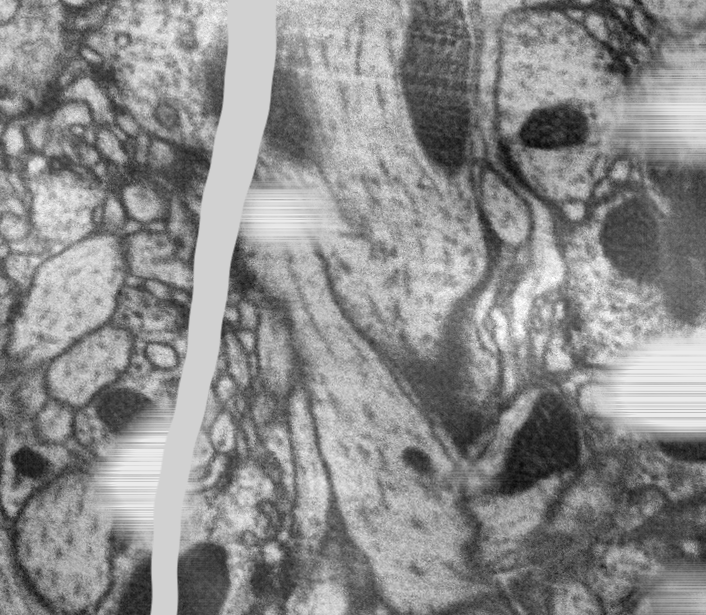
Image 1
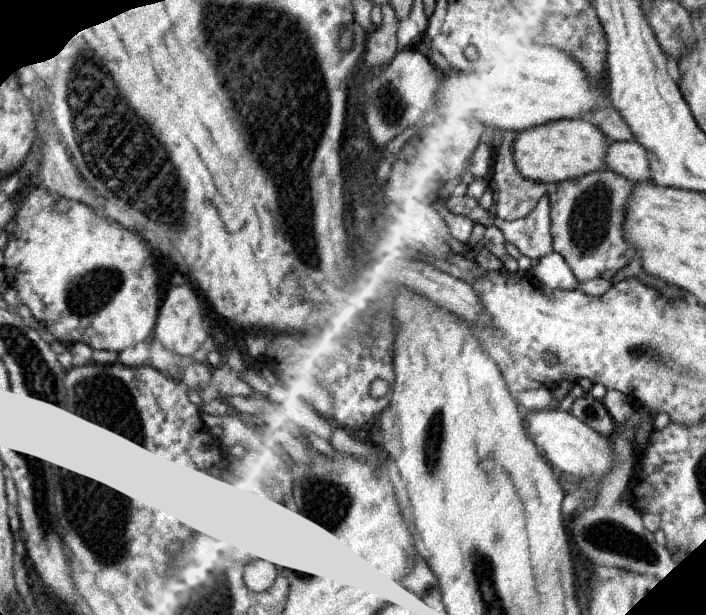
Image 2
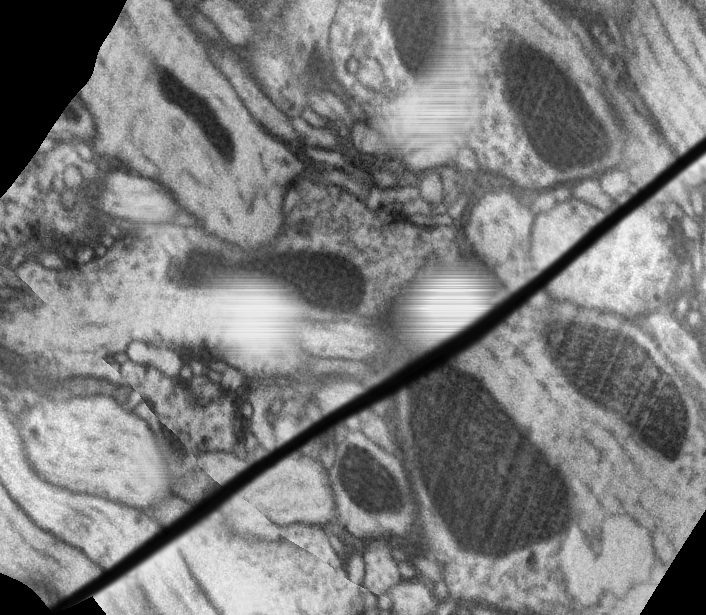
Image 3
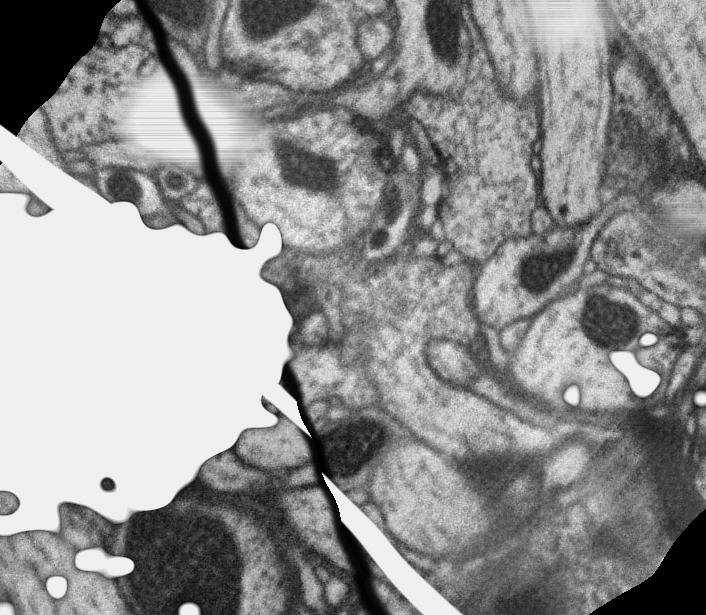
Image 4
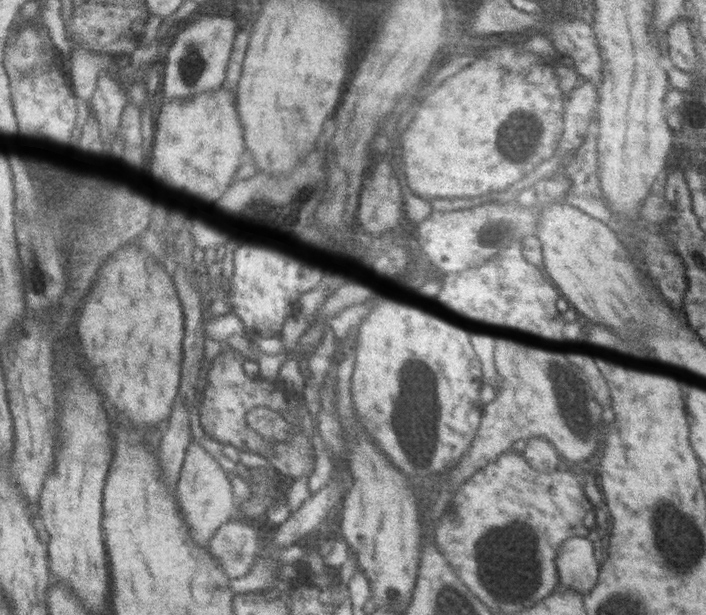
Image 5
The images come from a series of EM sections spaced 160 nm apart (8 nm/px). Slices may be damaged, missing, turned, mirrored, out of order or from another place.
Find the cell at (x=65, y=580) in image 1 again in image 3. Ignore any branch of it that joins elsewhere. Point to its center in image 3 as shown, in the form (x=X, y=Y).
(x=93, y=445)

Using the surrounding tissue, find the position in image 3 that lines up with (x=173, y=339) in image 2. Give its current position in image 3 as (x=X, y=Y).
(x=506, y=226)

